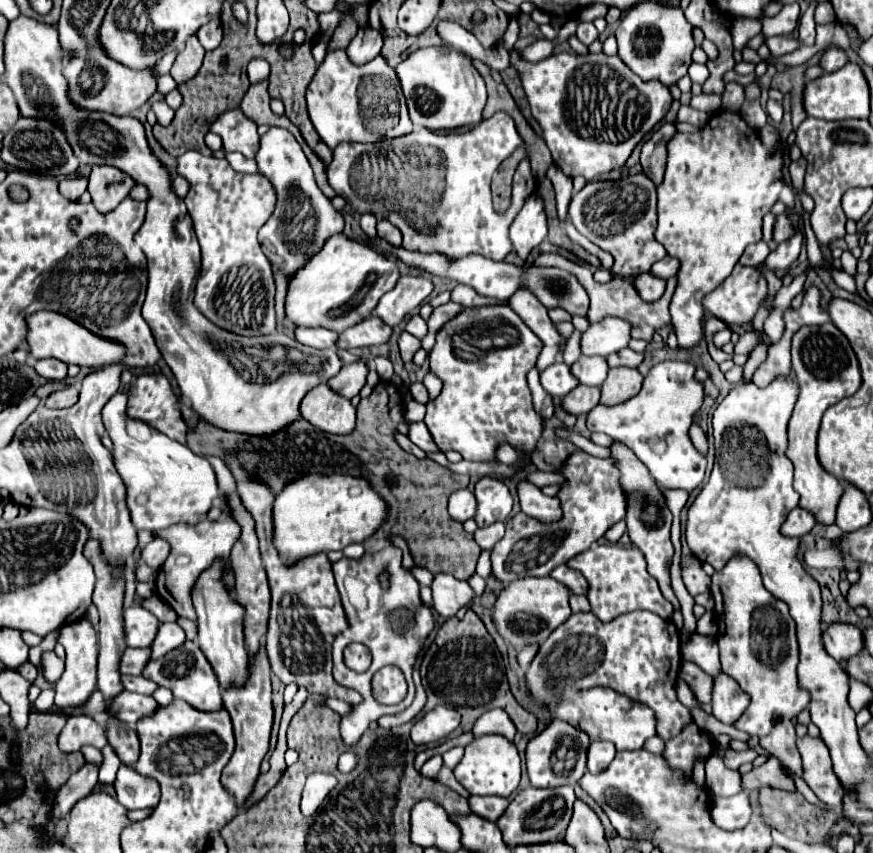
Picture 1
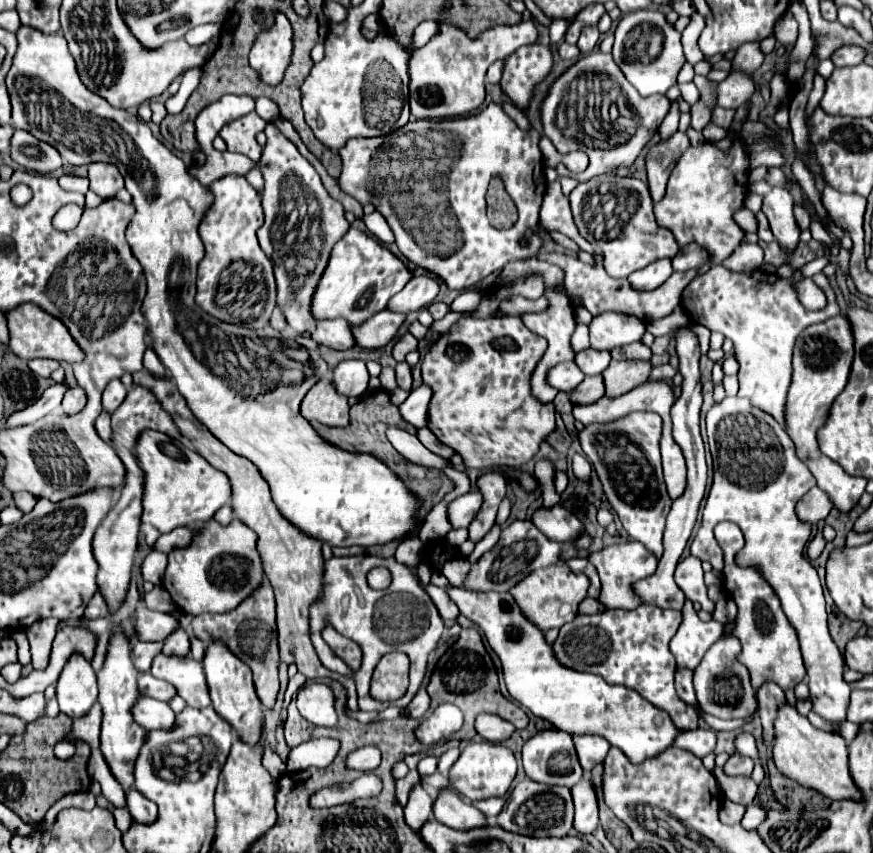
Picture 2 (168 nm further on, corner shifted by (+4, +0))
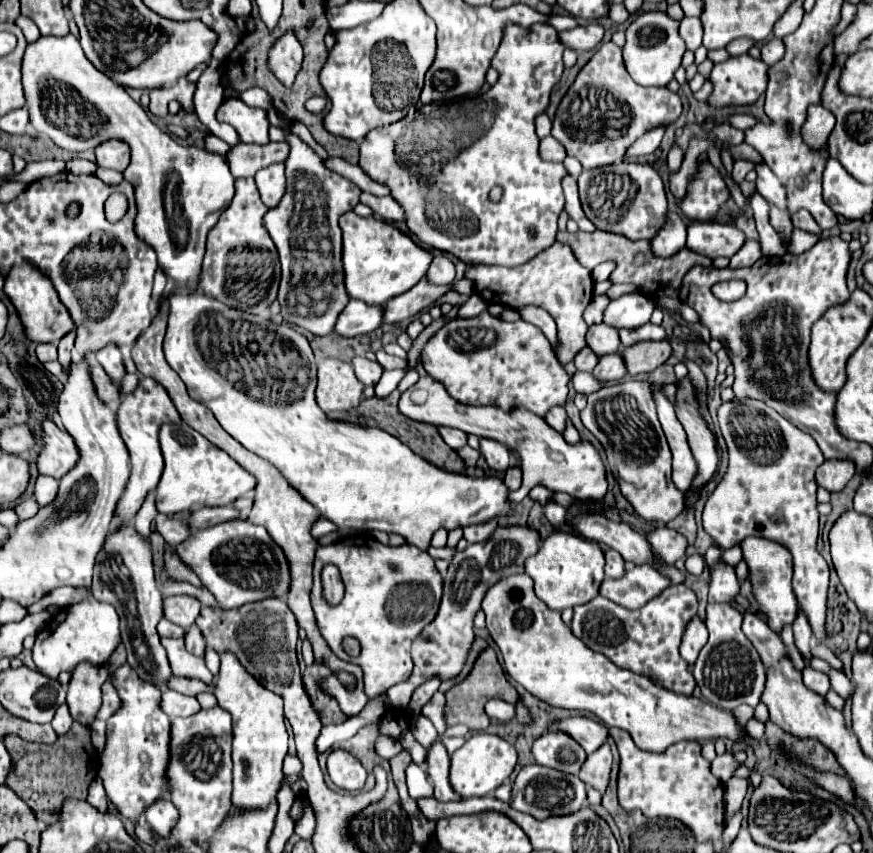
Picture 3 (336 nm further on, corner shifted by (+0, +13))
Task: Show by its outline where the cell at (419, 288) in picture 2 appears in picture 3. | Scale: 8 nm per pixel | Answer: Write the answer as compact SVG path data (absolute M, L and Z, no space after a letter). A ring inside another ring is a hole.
M438 254L432 262L426 278L430 278L430 282L438 282L438 284L452 282L456 278L456 270L454 270L454 262L450 260L450 256L448 254Z

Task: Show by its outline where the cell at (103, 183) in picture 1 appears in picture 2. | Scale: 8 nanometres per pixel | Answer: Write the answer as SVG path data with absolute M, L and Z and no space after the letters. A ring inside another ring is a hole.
M90 163L88 179L90 189L102 199L112 199L120 189L124 189L124 179L120 171L110 163Z

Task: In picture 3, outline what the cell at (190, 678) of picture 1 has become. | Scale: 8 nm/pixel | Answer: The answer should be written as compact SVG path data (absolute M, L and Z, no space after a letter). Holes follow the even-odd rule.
M162 638L162 646L168 652L170 658L170 666L174 670L176 676L184 676L184 678L198 678L202 682L212 682L212 674L206 668L202 658L194 658L186 646L182 638Z

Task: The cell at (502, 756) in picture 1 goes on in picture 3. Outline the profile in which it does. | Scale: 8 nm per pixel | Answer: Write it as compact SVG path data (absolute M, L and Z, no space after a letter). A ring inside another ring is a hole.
M474 734L462 748L452 754L450 766L450 786L462 796L486 796L492 794L500 784L504 784L516 766L516 750L508 742L492 734Z

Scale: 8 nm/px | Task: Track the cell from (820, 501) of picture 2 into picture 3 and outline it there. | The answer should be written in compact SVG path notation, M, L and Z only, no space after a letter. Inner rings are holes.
M824 460L816 470L816 484L824 486L828 492L842 490L850 478L856 474L854 460Z

